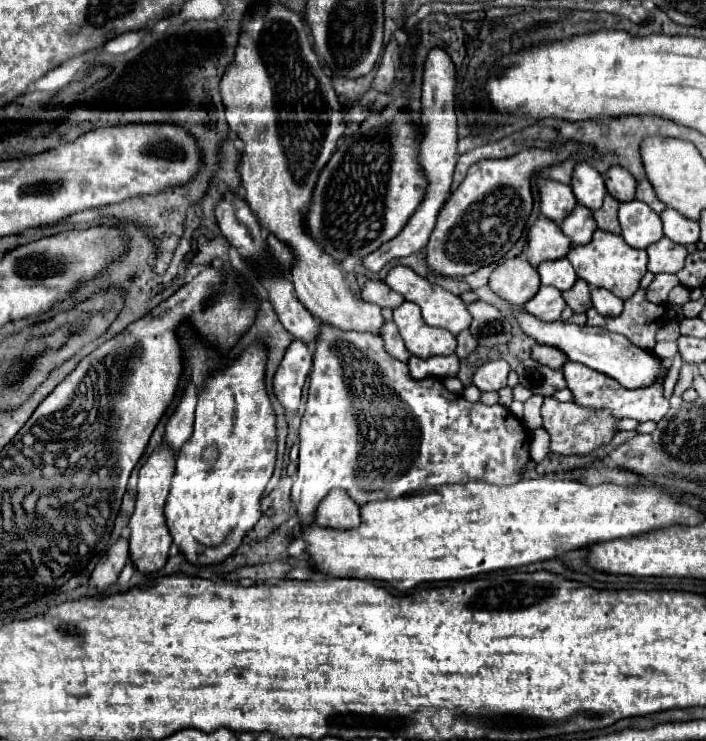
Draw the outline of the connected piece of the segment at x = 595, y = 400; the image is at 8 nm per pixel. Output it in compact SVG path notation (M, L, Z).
M567 360L563 364L561 372L565 376L567 388L573 394L573 402L579 404L579 406L587 406L587 408L591 408L595 412L607 408L613 418L633 418L637 422L647 422L647 420L659 422L669 412L669 400L663 396L663 378L657 378L651 386L629 390L629 388L623 388L613 378L609 378L609 376L605 376L601 372L595 372L595 370L587 368L587 366L579 366L577 362L571 362L571 360Z

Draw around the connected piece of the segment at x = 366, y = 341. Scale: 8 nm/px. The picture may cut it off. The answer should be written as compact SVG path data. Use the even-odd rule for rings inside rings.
M321 324L315 340L309 398L299 426L299 470L291 498L301 524L307 524L317 504L335 486L347 490L359 506L399 498L419 486L467 484L475 480L509 486L523 480L523 466L529 462L529 442L529 432L523 428L523 422L505 406L469 402L461 394L447 392L435 378L413 380L407 374L407 364L387 354L381 336Z

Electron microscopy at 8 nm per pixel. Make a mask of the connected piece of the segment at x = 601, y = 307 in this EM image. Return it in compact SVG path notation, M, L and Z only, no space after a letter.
M593 288L591 300L593 300L593 306L597 308L597 312L603 316L619 316L623 310L623 300L605 288Z

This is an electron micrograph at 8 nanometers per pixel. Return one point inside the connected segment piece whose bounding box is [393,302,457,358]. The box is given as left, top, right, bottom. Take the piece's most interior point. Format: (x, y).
(420, 339)

